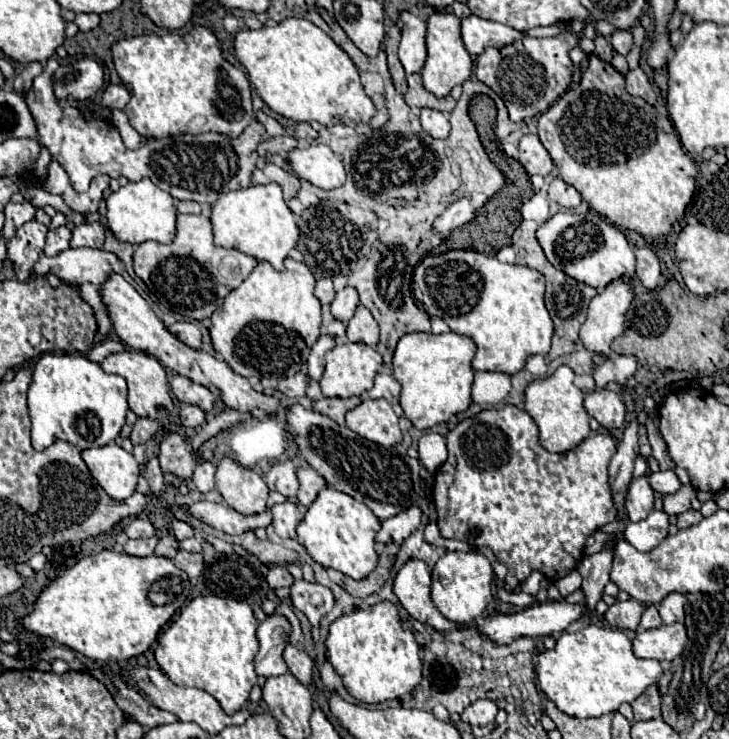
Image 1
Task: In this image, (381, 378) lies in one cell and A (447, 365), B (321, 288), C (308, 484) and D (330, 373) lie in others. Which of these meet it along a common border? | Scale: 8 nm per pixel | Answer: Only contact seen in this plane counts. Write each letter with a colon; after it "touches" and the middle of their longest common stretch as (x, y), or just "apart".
A: touches (400, 390)
B: apart
C: apart
D: touches (373, 382)

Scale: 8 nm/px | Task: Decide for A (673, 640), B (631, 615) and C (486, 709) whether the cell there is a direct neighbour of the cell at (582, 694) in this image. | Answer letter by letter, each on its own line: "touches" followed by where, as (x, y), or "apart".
A: touches (643, 658)
B: touches (615, 627)
C: apart

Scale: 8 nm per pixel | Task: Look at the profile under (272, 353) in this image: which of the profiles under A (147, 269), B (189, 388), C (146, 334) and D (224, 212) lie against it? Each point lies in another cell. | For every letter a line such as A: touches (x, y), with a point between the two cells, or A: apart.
A: touches (232, 290)
B: apart
C: touches (232, 368)
D: touches (272, 265)

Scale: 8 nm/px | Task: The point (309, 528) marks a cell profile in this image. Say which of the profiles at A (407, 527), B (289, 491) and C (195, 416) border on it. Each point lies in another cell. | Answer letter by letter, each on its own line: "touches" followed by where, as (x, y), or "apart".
A: touches (377, 532)
B: apart
C: apart

